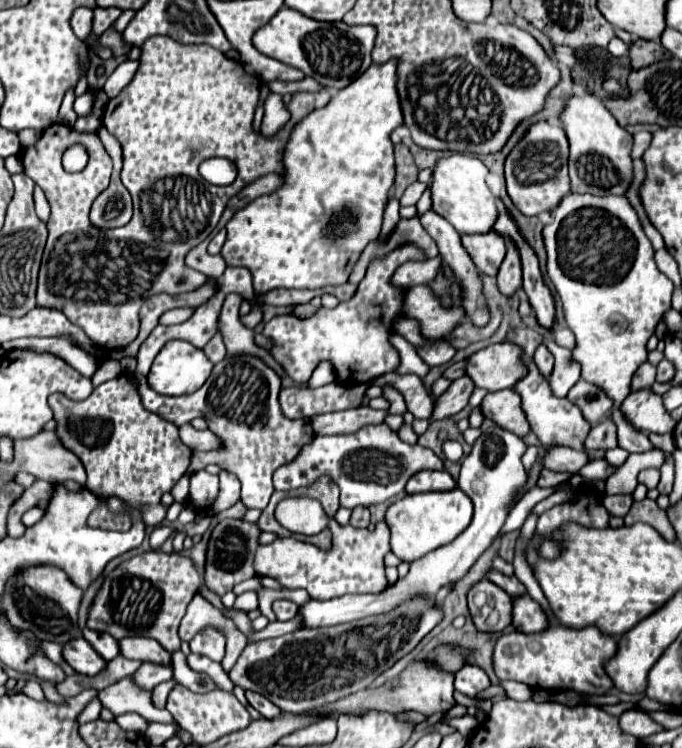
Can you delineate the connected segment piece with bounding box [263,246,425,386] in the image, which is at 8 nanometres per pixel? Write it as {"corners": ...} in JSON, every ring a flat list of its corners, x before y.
{"corners":[[401,246,383,260,371,262,357,294,351,300,341,302,335,310,321,308,313,318,307,320,299,320,291,314,275,316,265,324,263,334,269,334,269,338,277,342,277,350,281,350,277,358,285,358,283,368,295,380,295,384,305,384,321,360,329,360,333,364,337,382,343,386,363,384,371,378,393,372,399,366,399,354,389,344,387,336,393,332,391,326,395,318,399,318,403,290,391,286,389,280,405,260,425,260,425,256,415,246]]}

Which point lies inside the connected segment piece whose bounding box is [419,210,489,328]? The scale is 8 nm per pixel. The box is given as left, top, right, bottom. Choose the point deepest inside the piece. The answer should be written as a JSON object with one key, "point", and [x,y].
{"point":[448,240]}

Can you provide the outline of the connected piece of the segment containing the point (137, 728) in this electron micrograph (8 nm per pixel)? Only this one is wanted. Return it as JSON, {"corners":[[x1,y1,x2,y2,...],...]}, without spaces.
{"corners":[[123,714,123,716,117,716,115,718,117,720,117,724,123,728,123,730,133,730,133,732,145,732,147,730,147,726,149,726,149,722,145,720,145,718,141,718,139,714]]}

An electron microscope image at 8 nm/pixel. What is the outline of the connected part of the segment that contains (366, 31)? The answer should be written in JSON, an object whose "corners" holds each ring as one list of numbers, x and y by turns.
{"corners":[[283,6,263,28,257,30,255,48,265,56,303,70,305,76,315,78,321,86,341,90,371,66,375,34,373,26,345,26,345,22,325,24]]}

